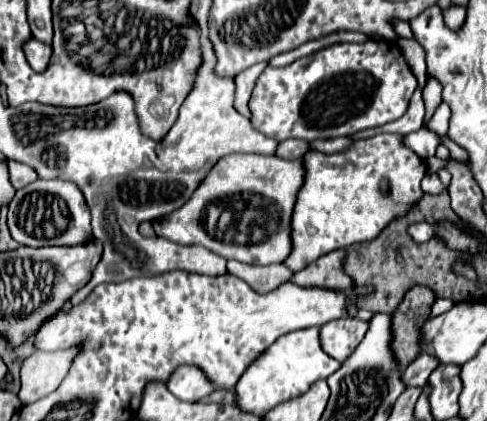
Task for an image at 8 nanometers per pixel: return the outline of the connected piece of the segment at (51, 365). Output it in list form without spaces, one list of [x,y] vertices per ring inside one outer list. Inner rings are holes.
[[[82,343],[54,353],[36,351],[32,357],[28,357],[22,365],[22,389],[18,393],[22,405],[30,405],[48,393],[52,393],[68,375],[70,363],[74,361],[74,355],[78,355]]]

